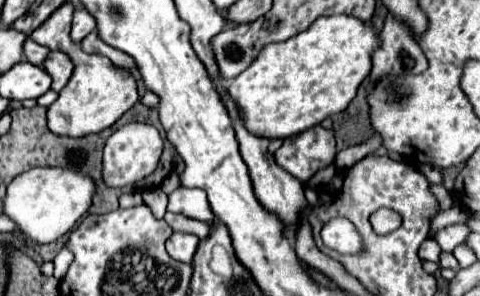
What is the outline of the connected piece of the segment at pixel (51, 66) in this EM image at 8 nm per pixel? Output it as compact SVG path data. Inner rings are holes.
M51 51L43 63L43 69L47 73L51 73L53 77L53 85L51 89L59 91L65 87L65 83L71 79L71 73L73 73L73 63L69 59L67 53L63 51Z

